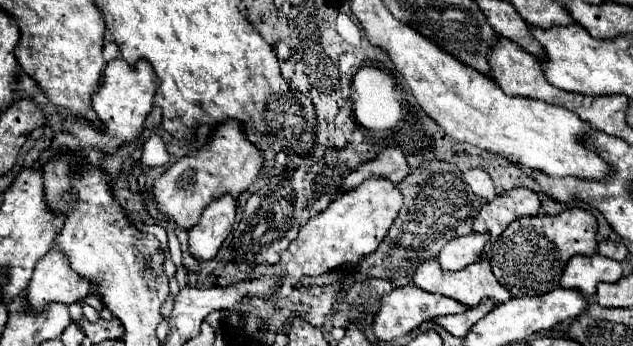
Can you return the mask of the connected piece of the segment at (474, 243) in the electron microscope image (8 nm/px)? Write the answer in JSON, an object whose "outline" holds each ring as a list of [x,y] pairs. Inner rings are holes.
{"outline":[[[477,232],[453,238],[439,252],[437,256],[439,264],[443,266],[443,270],[461,270],[467,264],[481,258],[487,240],[489,240],[489,234],[477,234]]]}

